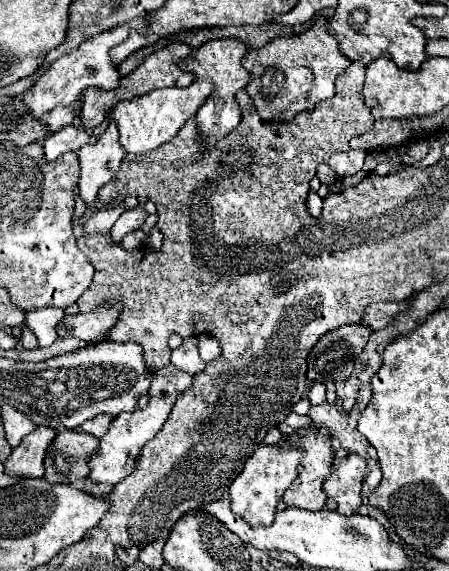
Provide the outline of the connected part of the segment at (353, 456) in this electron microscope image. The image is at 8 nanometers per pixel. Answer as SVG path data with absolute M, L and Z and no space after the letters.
M348 453L344 457L336 457L332 461L332 473L324 479L324 493L328 499L338 503L340 515L356 515L362 507L362 481L366 471L366 459L358 453Z

